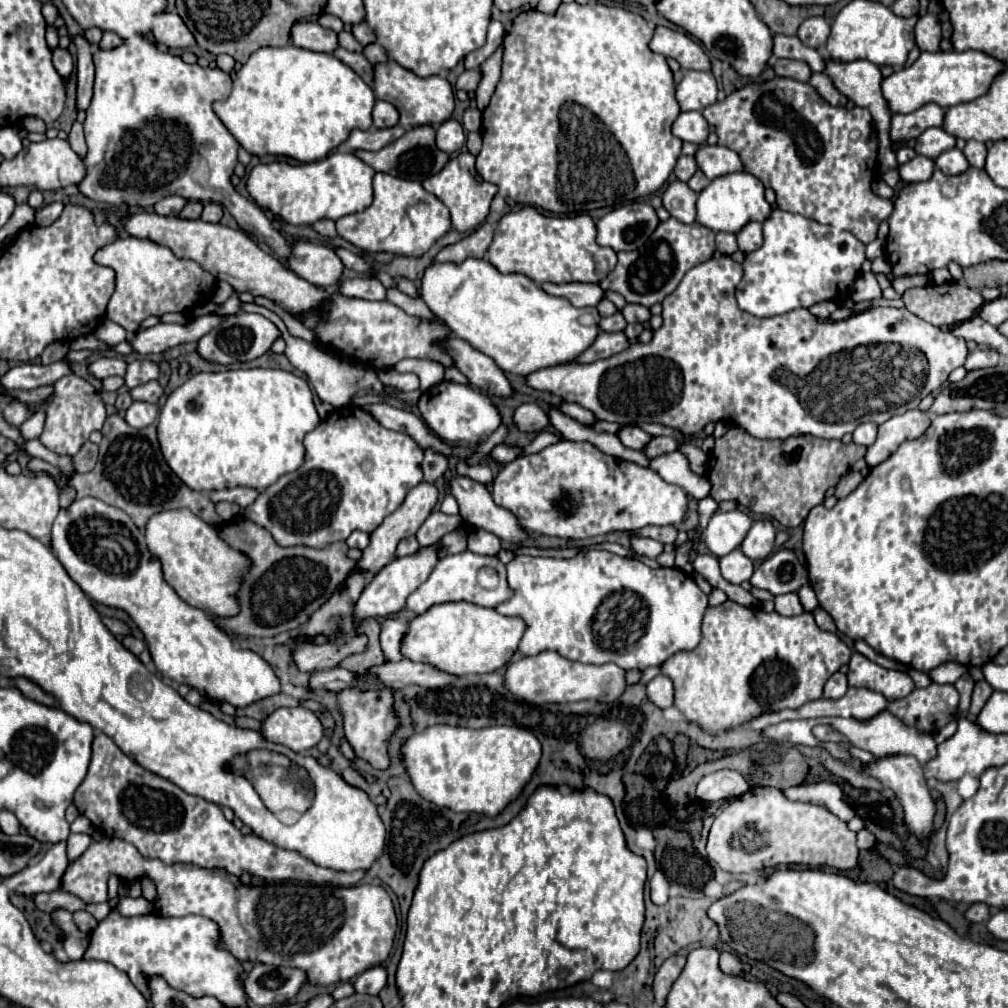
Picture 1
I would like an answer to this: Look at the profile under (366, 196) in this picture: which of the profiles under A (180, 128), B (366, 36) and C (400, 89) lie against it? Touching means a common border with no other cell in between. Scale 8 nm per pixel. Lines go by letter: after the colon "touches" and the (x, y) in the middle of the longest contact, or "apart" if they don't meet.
A: touches (257, 204)
B: apart
C: apart

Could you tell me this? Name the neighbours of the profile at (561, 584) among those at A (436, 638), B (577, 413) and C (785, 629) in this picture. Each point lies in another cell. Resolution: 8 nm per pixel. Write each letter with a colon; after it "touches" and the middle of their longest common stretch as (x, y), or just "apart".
A: touches (514, 616)
B: apart
C: touches (695, 646)

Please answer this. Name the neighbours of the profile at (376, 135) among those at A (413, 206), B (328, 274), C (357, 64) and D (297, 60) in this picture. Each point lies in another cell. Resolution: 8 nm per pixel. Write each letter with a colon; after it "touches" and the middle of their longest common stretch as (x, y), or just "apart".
A: apart
B: apart
C: apart
D: touches (354, 129)

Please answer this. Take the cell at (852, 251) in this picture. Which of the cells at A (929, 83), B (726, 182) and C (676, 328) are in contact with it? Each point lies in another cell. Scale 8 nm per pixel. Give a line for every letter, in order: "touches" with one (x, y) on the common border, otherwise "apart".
A: apart
B: touches (768, 217)
C: touches (753, 314)

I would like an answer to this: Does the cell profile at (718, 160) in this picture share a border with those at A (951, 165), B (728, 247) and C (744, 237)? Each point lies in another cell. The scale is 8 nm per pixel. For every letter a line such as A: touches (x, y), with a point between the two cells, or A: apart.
A: apart
B: apart
C: apart

